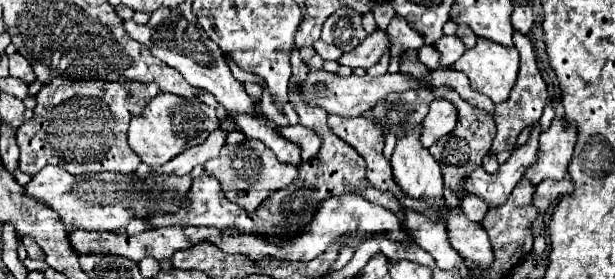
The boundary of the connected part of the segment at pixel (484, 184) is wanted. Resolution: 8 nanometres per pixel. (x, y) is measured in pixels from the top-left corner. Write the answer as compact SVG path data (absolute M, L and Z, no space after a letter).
M536 126L536 128L532 130L532 134L530 134L530 138L528 138L528 142L526 142L524 146L518 146L518 148L512 152L512 156L510 156L504 164L500 164L500 170L498 170L496 174L488 174L484 168L474 170L474 174L472 174L472 176L468 176L468 182L466 182L466 186L464 186L464 194L460 194L460 196L476 194L476 196L478 196L478 198L482 198L484 202L488 202L488 206L490 206L490 208L496 208L496 206L504 204L504 202L508 200L508 194L510 194L510 192L512 192L512 188L516 186L516 182L520 182L520 180L522 180L524 170L526 170L526 168L536 160L538 136L540 136L540 126Z

